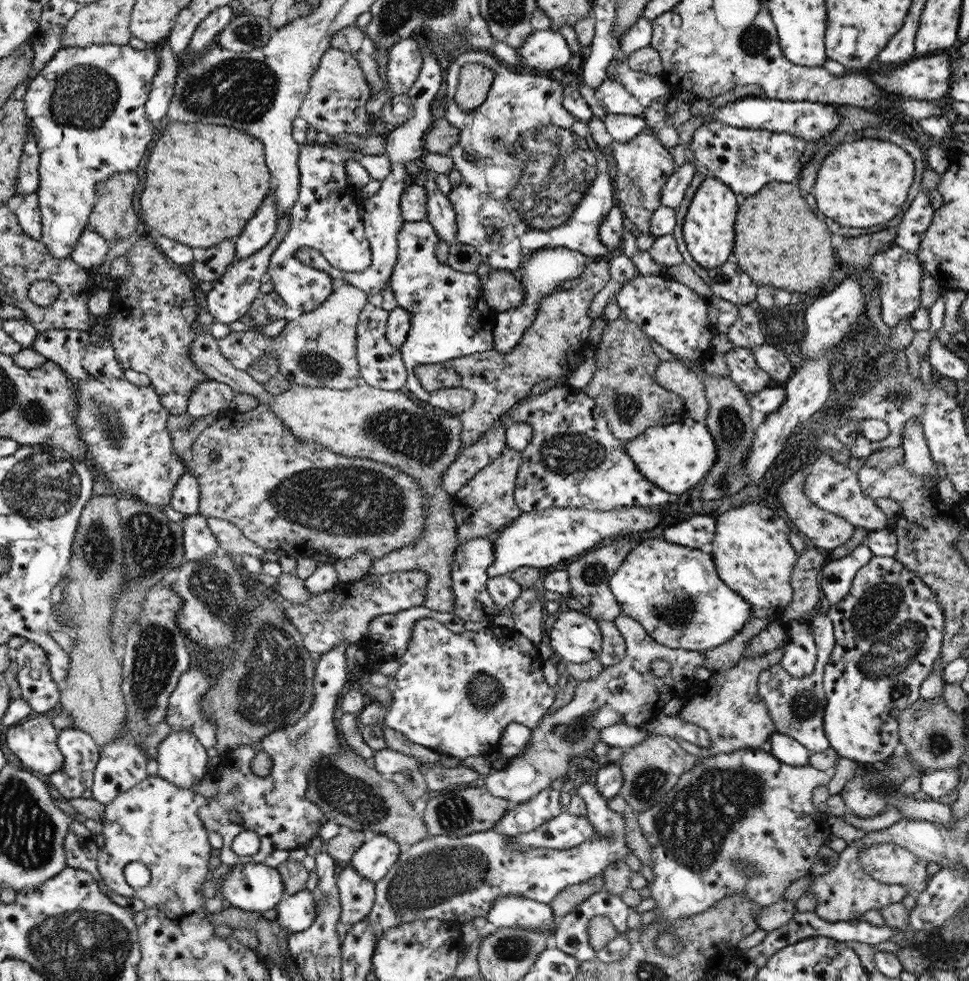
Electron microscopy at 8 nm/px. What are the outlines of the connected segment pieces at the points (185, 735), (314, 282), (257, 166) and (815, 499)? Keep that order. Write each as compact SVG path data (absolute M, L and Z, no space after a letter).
M174 731L157 748L152 773L174 786L192 790L206 774L205 746L193 731Z
M305 142L301 145L300 171L301 190L297 204L293 206L290 214L290 226L287 234L283 237L279 246L271 255L267 268L266 278L274 285L273 291L281 295L287 307L303 310L304 313L312 312L320 304L323 304L333 292L331 276L317 266L307 266L298 258L297 253L303 249L310 249L314 256L324 261L329 267L340 271L361 272L371 264L371 253L368 240L365 238L365 228L356 205L341 205L346 196L348 186L348 174L346 173L346 160L354 160L358 152L354 148L346 147L345 144L330 142L320 144L318 142Z
M176 122L163 132L148 158L144 190L138 199L146 231L157 231L194 251L238 238L273 186L261 139L200 122Z
M822 454L810 467L802 490L804 490L806 498L809 498L818 508L832 512L831 514L846 520L854 527L866 528L869 531L887 528L886 514L883 514L882 510L878 508L875 499L862 492L858 472L851 471L848 461L839 463L830 455Z

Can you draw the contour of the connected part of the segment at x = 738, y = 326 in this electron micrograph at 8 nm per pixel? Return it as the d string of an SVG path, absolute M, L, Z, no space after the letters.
M755 303L738 305L740 308L739 320L726 332L728 342L733 348L755 349L764 344L766 335L762 333L760 323L762 315Z

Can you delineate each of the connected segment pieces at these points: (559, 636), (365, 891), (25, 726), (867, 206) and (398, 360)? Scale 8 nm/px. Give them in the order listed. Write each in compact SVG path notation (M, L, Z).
M574 609L558 612L549 639L553 652L568 663L588 662L601 651L599 622Z
M348 866L340 872L337 885L342 904L339 921L353 925L366 918L374 904L374 882L362 877L352 866Z
M37 714L8 728L6 744L25 769L49 778L64 765L52 719Z
M856 139L834 146L820 166L812 192L828 218L850 228L870 228L902 210L914 174L914 160L900 146L881 139Z
M367 304L362 310L357 328L357 361L360 363L362 379L369 386L380 390L401 391L407 384L407 368L400 355L400 347L386 339L389 312Z

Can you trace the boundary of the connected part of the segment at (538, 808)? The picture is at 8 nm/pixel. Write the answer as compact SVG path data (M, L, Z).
M555 785L542 790L529 801L513 805L502 816L502 820L496 822L495 830L510 836L536 830L564 812L559 803L560 794L559 785Z

